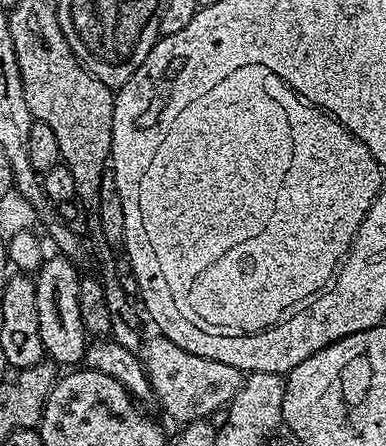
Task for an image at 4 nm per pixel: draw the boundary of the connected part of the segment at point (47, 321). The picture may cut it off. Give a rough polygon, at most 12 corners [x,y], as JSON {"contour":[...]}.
{"contour":[[63,256],[34,274],[38,332],[57,367],[84,362],[82,274]]}

